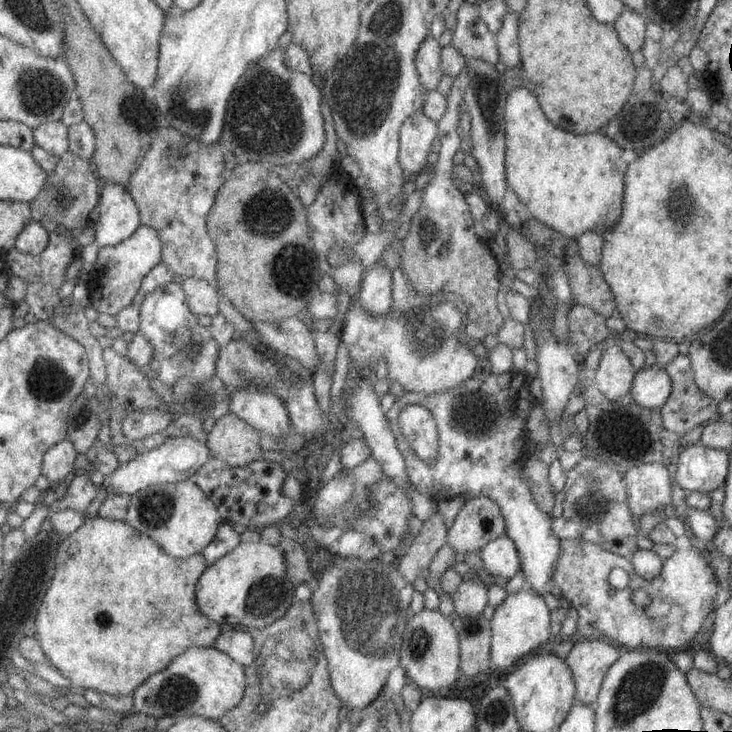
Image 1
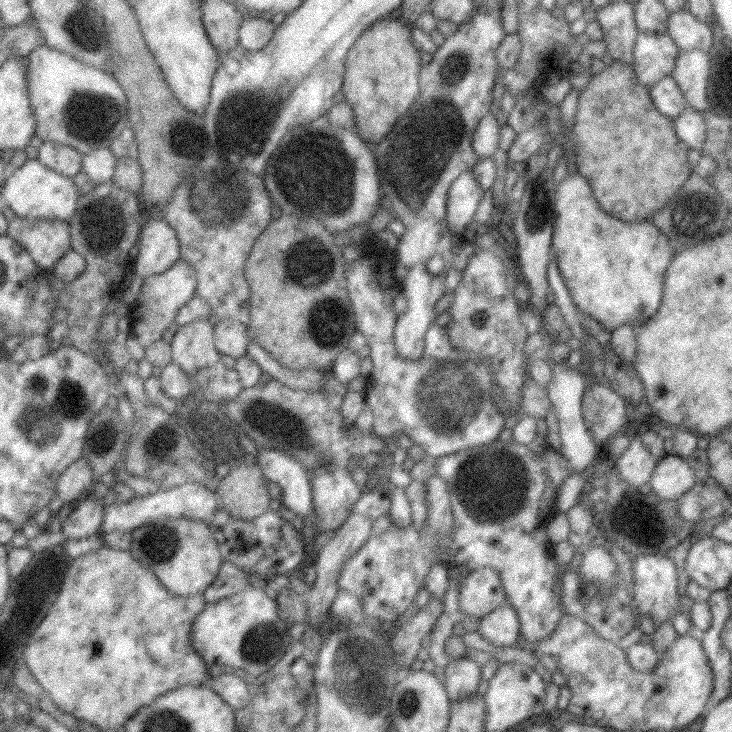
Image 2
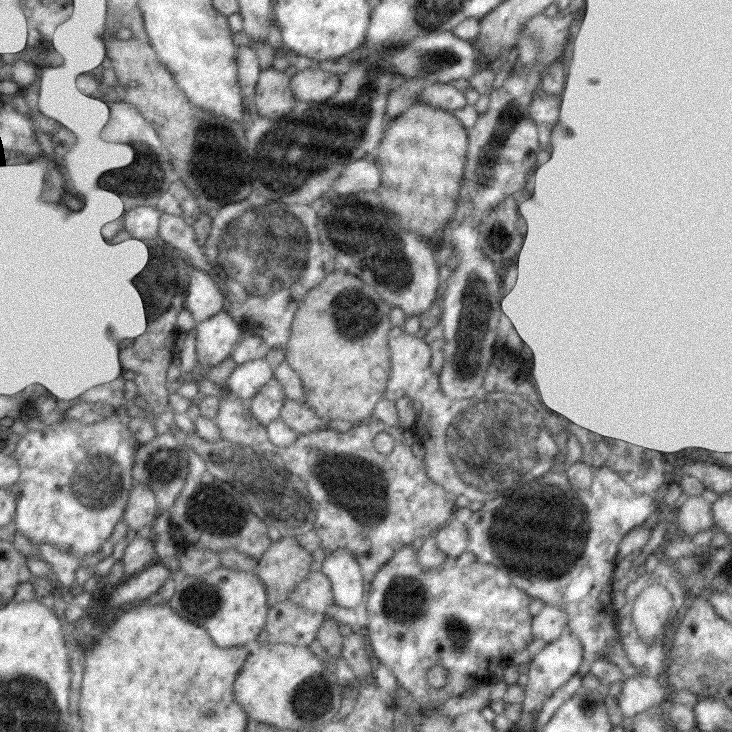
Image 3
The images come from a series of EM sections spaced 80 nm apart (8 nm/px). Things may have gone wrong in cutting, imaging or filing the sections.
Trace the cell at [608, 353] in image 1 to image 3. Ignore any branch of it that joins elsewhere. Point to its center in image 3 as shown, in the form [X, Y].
[695, 515]

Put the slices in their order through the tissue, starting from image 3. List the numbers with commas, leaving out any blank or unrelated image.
3, 2, 1

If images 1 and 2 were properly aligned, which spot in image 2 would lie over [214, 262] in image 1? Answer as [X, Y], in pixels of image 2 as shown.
[248, 306]

